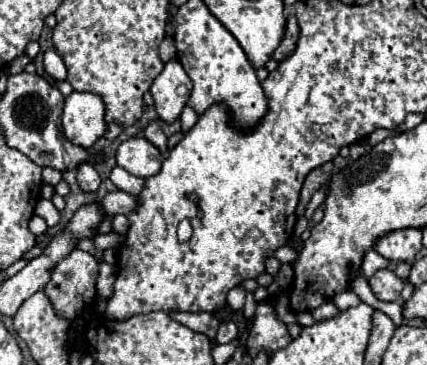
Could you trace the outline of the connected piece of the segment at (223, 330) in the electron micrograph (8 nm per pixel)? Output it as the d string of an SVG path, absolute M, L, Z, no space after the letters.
M223 322L223 324L219 326L219 332L217 332L215 340L217 340L219 344L229 344L235 336L237 336L237 324L235 324L235 322Z

